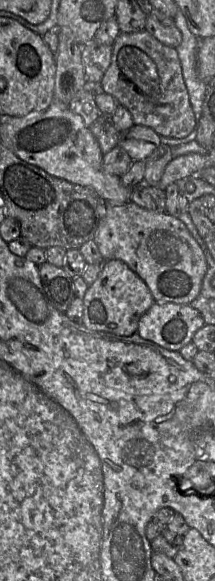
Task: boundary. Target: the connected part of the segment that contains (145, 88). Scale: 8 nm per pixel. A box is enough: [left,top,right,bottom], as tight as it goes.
[99,30,196,139]

